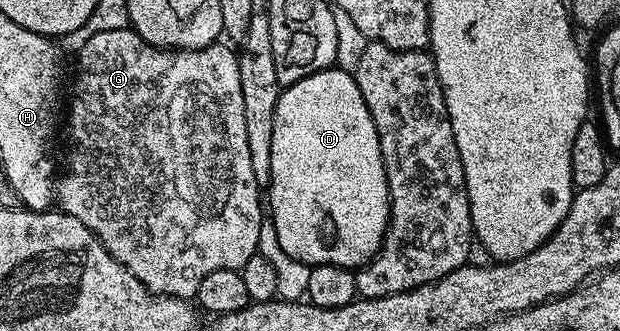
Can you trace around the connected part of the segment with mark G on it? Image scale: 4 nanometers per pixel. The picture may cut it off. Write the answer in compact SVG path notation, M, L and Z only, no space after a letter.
M124 28L124 30L99 30L96 34L91 34L83 42L83 47L79 50L79 63L75 66L75 87L71 90L71 111L66 111L65 122L67 118L67 171L60 173L57 178L57 206L62 213L73 216L89 228L101 240L101 244L141 284L145 284L147 290L155 294L164 294L170 298L194 299L201 288L201 280L209 276L209 272L217 272L217 268L229 268L230 270L242 271L245 260L249 260L259 249L259 237L261 236L261 220L265 216L265 202L259 199L261 188L257 184L257 176L253 176L253 164L249 161L249 139L245 133L245 104L241 97L241 72L239 71L238 53L230 45L222 41L212 42L210 46L200 50L176 50L174 48L164 48L161 46L150 46L146 40L141 37L136 30Z

